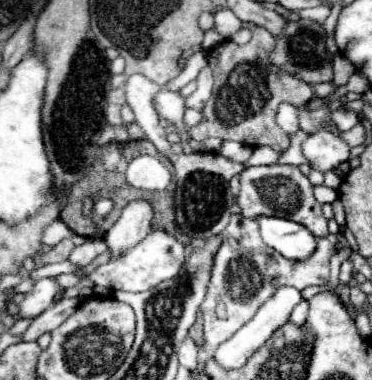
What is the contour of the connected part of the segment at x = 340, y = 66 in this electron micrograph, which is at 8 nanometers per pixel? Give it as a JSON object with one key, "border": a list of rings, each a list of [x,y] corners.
{"border":[[[337,52],[335,60],[333,60],[333,70],[335,70],[335,78],[333,78],[335,86],[343,86],[343,84],[347,84],[349,76],[353,74],[355,68],[353,68],[353,64],[341,52]]]}

